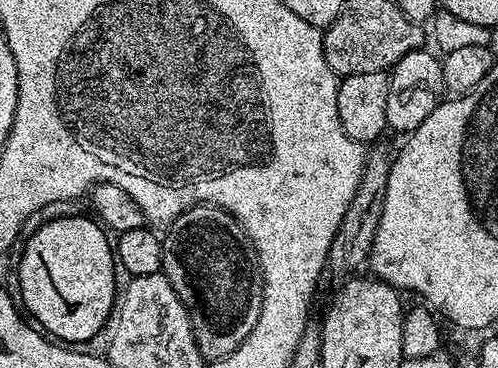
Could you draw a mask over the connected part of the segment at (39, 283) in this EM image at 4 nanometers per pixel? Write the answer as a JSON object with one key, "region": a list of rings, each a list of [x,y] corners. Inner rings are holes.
{"region":[[[55,217],[45,222],[28,239],[23,249],[23,258],[17,262],[21,275],[22,308],[28,309],[35,316],[34,324],[44,334],[52,333],[56,337],[52,338],[59,343],[93,340],[102,331],[103,324],[105,329],[112,320],[117,305],[117,258],[113,252],[113,241],[108,230],[98,220],[88,217]]]}

